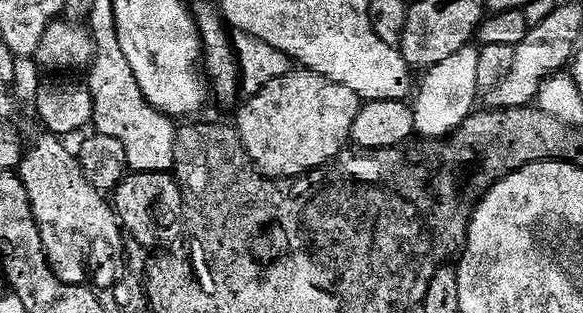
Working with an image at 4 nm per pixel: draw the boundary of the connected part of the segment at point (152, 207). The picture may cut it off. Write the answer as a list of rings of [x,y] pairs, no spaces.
[[[129,172],[125,176],[124,182],[114,190],[114,208],[116,216],[120,219],[123,232],[145,251],[151,251],[151,249],[156,249],[152,251],[164,251],[175,246],[181,240],[184,200],[182,199],[180,184],[176,182],[175,176],[171,172]]]

